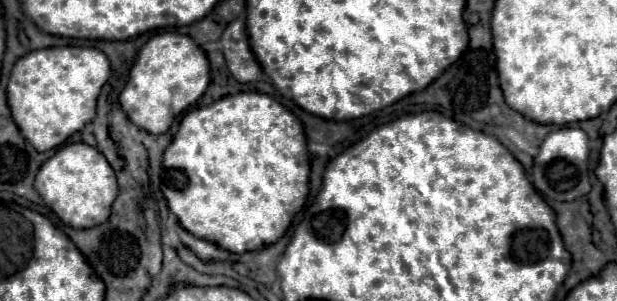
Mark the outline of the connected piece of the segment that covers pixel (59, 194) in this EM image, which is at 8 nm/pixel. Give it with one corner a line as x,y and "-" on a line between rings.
75,141
63,145
41,165
35,177
35,189
63,223
71,225
73,229
87,229
107,221
111,203
117,197
117,179
107,159
95,147

